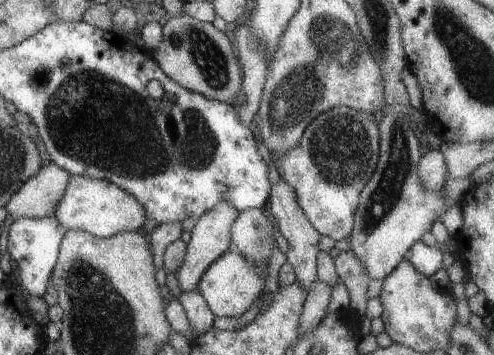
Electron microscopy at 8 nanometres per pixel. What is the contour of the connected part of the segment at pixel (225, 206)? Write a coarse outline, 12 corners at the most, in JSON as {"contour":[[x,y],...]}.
{"contour":[[219,200],[191,228],[175,277],[196,289],[208,265],[230,250],[239,210]]}

